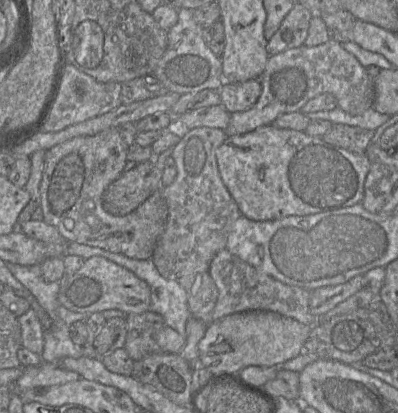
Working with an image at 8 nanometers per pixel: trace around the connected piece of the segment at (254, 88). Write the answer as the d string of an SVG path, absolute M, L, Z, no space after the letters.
M259 79L241 83L227 83L218 90L221 105L229 112L241 112L253 106L262 92Z

